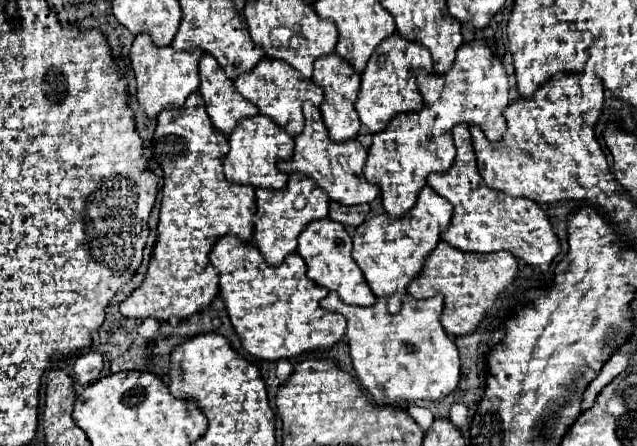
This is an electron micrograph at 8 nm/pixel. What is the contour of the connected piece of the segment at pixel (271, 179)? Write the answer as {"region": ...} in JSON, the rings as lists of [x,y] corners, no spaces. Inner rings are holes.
{"region":[[[262,114],[244,118],[236,124],[228,142],[230,142],[230,152],[224,158],[224,176],[228,180],[238,184],[250,184],[256,188],[270,188],[270,190],[278,190],[286,186],[288,174],[278,170],[278,162],[288,160],[288,156],[292,156],[294,138],[284,128],[280,128],[274,120]]]}

